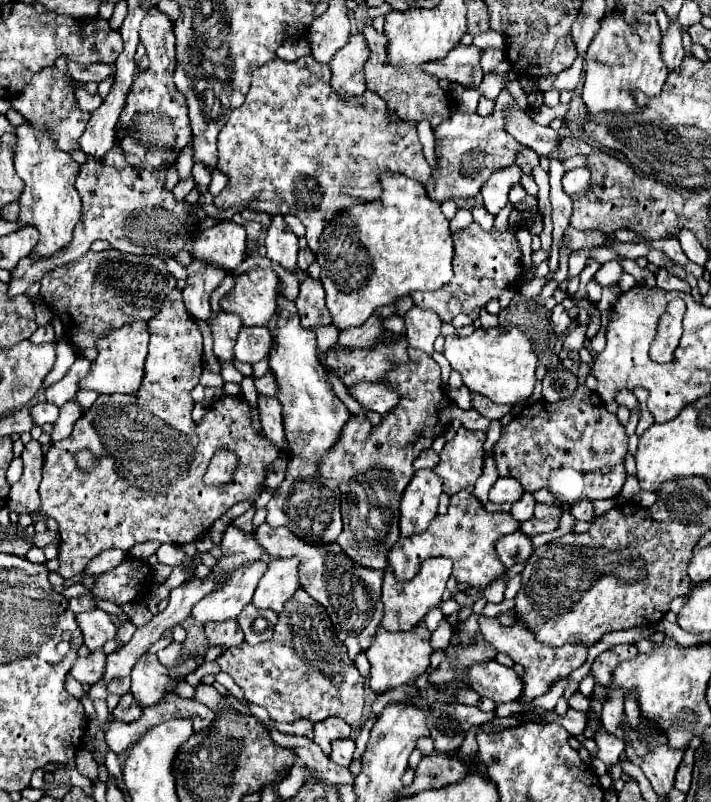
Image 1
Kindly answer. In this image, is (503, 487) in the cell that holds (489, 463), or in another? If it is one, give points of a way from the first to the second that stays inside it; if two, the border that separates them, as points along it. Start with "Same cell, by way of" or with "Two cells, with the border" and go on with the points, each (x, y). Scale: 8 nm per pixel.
Two cells, with the border (489, 501), (488, 496), (490, 494), (490, 488), (492, 488), (494, 482), (496, 482), (496, 480), (498, 480), (498, 478), (500, 477)

